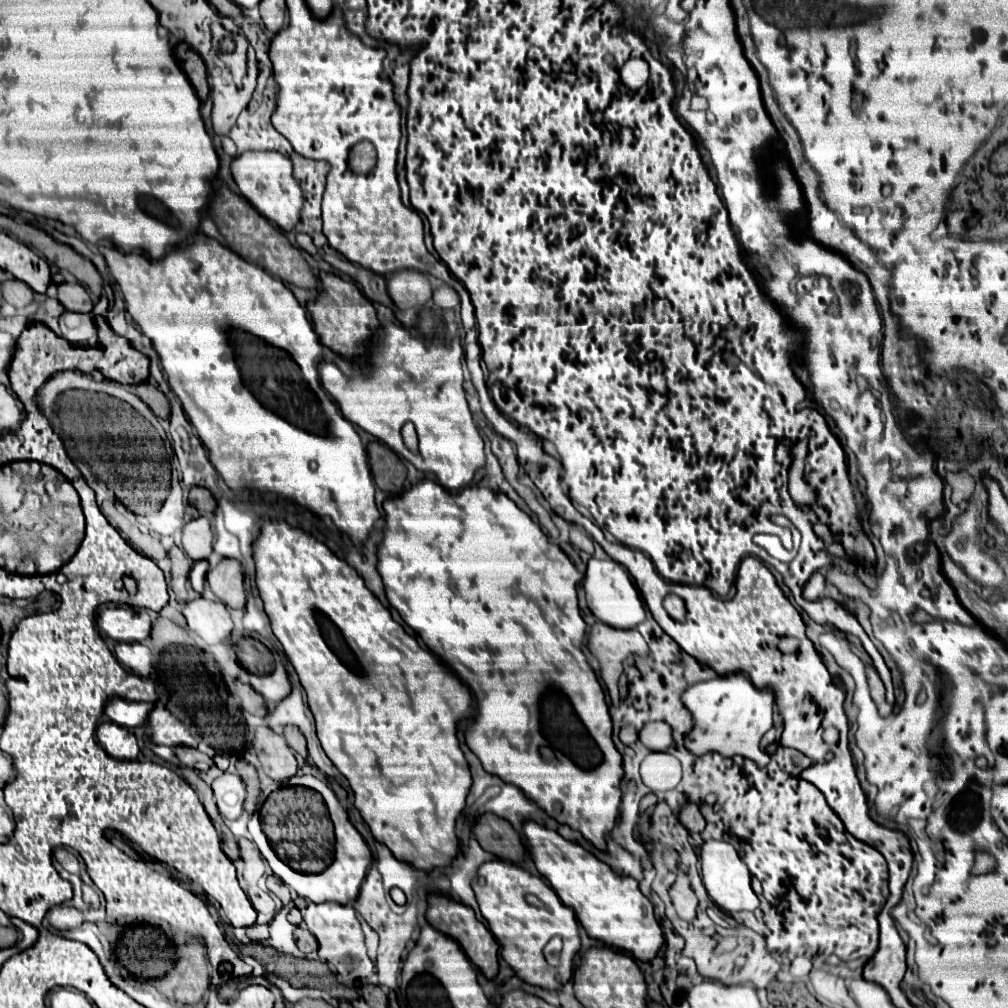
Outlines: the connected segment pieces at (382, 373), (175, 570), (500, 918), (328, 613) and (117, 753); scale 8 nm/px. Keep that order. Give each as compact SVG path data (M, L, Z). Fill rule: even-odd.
M392 323L384 325L376 345L370 349L368 363L362 363L362 365L352 363L352 373L354 373L352 377L344 377L342 371L334 363L322 361L318 367L320 377L322 377L322 385L332 395L332 399L340 405L340 409L348 421L356 423L366 433L374 435L378 441L386 443L392 451L402 455L406 461L410 461L412 465L416 465L424 473L432 473L444 489L460 491L472 483L474 473L480 467L484 467L484 463L486 463L484 441L482 441L478 427L470 415L466 395L462 389L462 383L464 383L464 377L462 377L462 343L460 343L460 337L456 337L452 341L444 341L444 339L434 337L428 343L416 331L412 335L412 331L414 329L398 327ZM406 421L412 421L416 425L418 455L408 451L408 447L402 443L400 429Z
M173 546L169 551L171 561L171 578L169 580L171 589L175 592L177 600L181 603L188 601L188 593L185 584L189 577L191 565L182 549Z
M492 859L480 865L478 877L484 879L484 885L478 885L478 879L476 879L474 893L480 905L482 917L488 921L492 935L500 943L502 959L528 985L542 987L548 991L562 991L562 987L572 979L574 961L580 955L580 933L578 933L578 921L574 911L570 907L564 907L558 895L542 879L526 873L520 865ZM528 893L536 895L544 903L544 907L542 909L532 907L526 901ZM556 935L562 937L564 949L560 953L560 965L552 967L546 963L542 955L542 947Z
M264 519L262 533L254 541L254 561L256 561L256 585L258 585L260 597L264 601L264 611L270 619L274 635L282 643L284 653L288 655L290 663L294 665L294 669L300 677L300 683L308 695L308 705L316 719L316 731L318 731L322 749L326 751L330 761L336 765L336 769L348 779L348 783L354 791L354 807L360 811L360 815L366 821L366 825L370 827L374 839L378 843L386 845L398 861L404 861L404 863L412 865L414 869L430 873L434 867L448 867L450 861L456 859L458 849L460 849L460 839L456 835L456 821L464 811L466 797L472 787L470 769L468 769L466 757L460 749L460 741L456 737L458 723L462 719L470 719L474 715L472 693L456 677L456 673L452 673L452 669L448 669L436 655L422 649L418 645L418 641L414 637L410 637L402 629L402 625L398 625L392 619L390 611L374 597L374 593L370 589L366 589L362 577L346 561L338 559L324 543L318 543L312 535L308 535L300 529L292 529L288 523Z
M102 723L96 731L98 741L102 745L102 749L120 761L134 761L140 755L136 737L132 731L128 729L120 729L120 725L112 725L112 723ZM138 751L138 755L136 755Z

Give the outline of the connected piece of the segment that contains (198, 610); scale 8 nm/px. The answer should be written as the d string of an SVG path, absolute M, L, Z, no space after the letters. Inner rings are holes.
M204 597L184 605L184 617L188 627L206 643L222 643L232 633L232 619L224 603L208 601Z

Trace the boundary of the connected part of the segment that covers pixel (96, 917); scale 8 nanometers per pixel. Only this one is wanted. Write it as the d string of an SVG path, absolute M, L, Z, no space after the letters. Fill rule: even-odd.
M98 889L98 894L100 897L100 907L98 909L92 909L85 920L92 923L97 923L99 921L106 920L106 901L102 892Z

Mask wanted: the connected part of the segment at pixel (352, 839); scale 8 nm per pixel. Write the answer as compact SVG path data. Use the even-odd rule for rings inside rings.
M302 775L302 777L292 777L290 779L290 785L308 785L310 789L316 789L326 805L328 805L328 811L330 811L330 818L334 824L335 832L335 845L334 845L334 857L332 865L328 865L328 869L324 869L324 877L320 877L320 873L296 873L294 869L288 869L288 865L284 865L284 861L280 861L278 857L274 859L268 859L270 863L270 869L274 871L274 875L278 875L284 883L288 883L292 889L296 889L296 893L300 897L306 897L306 899L312 899L316 903L324 903L324 901L334 901L334 903L340 903L340 905L346 905L350 901L354 901L358 897L358 891L360 891L360 885L372 865L372 853L368 849L368 845L364 843L364 839L360 837L360 833L352 827L352 823L348 821L348 815L346 811L342 809L342 805L338 803L336 795L332 793L332 789L322 783L320 779L312 777L312 775Z

